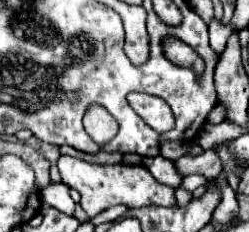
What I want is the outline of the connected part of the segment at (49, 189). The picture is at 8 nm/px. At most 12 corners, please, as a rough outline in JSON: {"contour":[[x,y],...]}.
{"contour":[[47,185],[41,201],[65,215],[75,215],[69,187]]}

